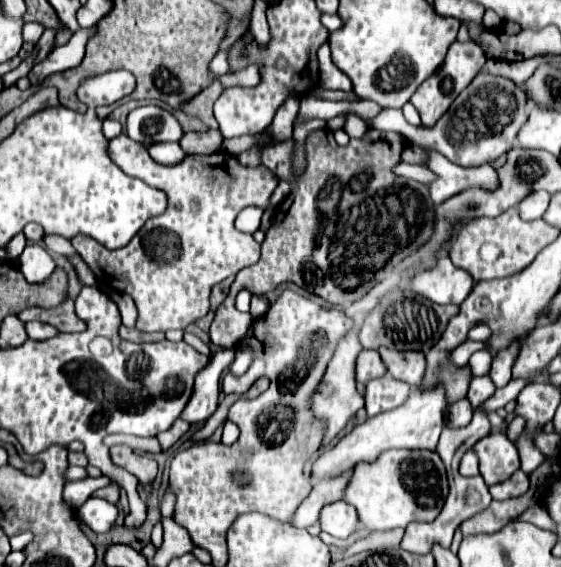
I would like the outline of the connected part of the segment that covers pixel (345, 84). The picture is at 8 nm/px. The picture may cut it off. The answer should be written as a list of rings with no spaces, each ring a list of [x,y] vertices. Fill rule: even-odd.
[[[324,43],[318,49],[318,61],[320,61],[320,85],[324,89],[338,89],[338,91],[352,91],[352,83],[350,79],[334,67],[332,59],[330,59],[330,47],[328,43]]]

